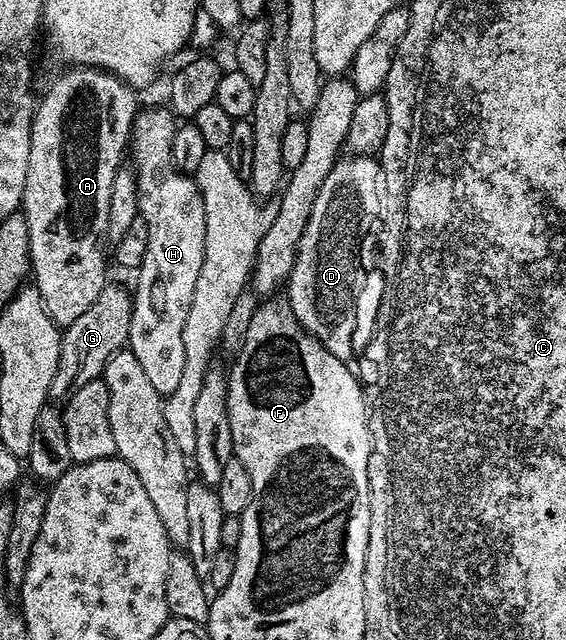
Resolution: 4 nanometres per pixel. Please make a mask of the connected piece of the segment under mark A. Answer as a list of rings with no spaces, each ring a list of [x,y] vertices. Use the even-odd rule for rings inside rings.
[[[68,67],[65,73],[60,73],[48,85],[44,98],[39,98],[34,109],[32,118],[32,134],[30,135],[30,163],[26,167],[26,187],[24,188],[24,199],[22,202],[22,216],[28,224],[28,260],[30,262],[30,273],[36,281],[34,288],[42,295],[42,303],[50,315],[50,319],[58,327],[65,327],[74,323],[78,315],[85,314],[94,304],[106,284],[104,278],[104,245],[108,235],[108,220],[110,219],[110,187],[114,183],[116,170],[121,168],[120,156],[124,148],[129,148],[132,135],[132,124],[138,112],[136,105],[137,90],[112,73],[106,73],[103,69],[91,67]]]

